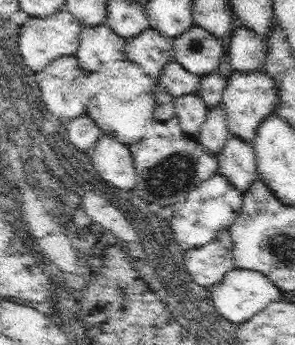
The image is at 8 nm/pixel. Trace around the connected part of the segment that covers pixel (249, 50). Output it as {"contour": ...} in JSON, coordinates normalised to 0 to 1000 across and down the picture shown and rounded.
{"contour":[[[817,75],[766,113],[766,128],[766,157],[786,200],[814,209],[888,203],[908,148],[888,104],[834,75]]]}

